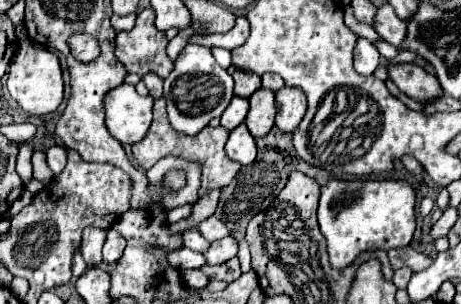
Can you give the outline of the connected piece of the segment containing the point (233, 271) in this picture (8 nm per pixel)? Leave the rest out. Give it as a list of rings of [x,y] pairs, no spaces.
[[[237,257],[229,259],[227,263],[221,263],[221,265],[215,265],[215,267],[205,265],[205,267],[201,267],[201,269],[203,269],[211,279],[221,279],[221,281],[227,281],[227,283],[231,283],[231,281],[235,281],[235,279],[241,277],[241,267],[239,267],[239,259],[237,259]]]

